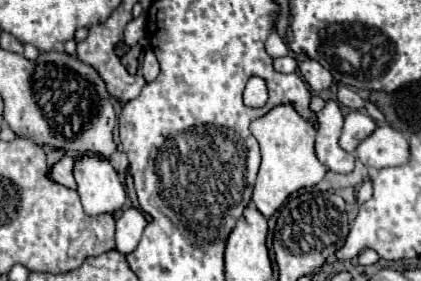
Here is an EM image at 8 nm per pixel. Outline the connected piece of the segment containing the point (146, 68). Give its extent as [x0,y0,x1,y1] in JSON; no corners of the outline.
[142,49,159,83]

